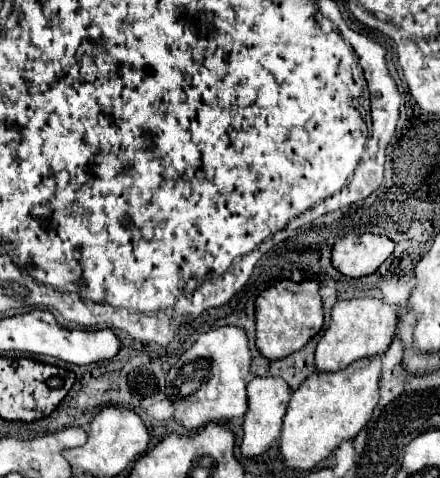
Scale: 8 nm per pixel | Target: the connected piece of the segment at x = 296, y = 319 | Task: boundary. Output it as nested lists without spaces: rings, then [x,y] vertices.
[[[305,278],[303,282],[283,280],[259,294],[257,302],[257,348],[269,360],[287,358],[301,350],[323,328],[323,300],[319,296],[319,280]]]

